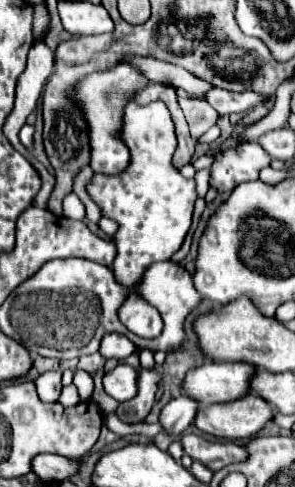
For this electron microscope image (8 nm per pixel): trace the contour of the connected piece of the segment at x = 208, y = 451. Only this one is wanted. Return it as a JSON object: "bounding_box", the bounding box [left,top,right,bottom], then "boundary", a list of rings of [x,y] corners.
{"bounding_box":[181,433,247,471],"boundary":[[[185,433],[181,443],[183,443],[183,451],[193,461],[203,463],[211,471],[219,471],[221,467],[235,461],[243,461],[243,457],[247,457],[247,453],[243,453],[243,447],[235,441],[219,443],[219,441],[207,441],[193,433]]]}

